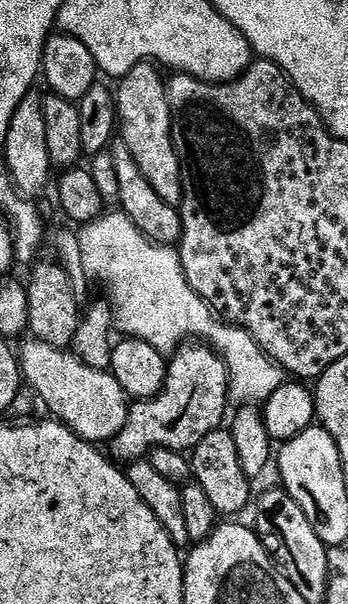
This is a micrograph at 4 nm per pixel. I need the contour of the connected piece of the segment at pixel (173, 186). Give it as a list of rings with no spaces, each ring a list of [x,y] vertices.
[[[148,62],[129,67],[127,74],[119,77],[116,88],[116,116],[120,119],[119,139],[130,150],[138,170],[154,186],[155,192],[164,200],[176,202],[181,199],[180,163],[172,135],[172,110],[168,102],[165,81]]]

